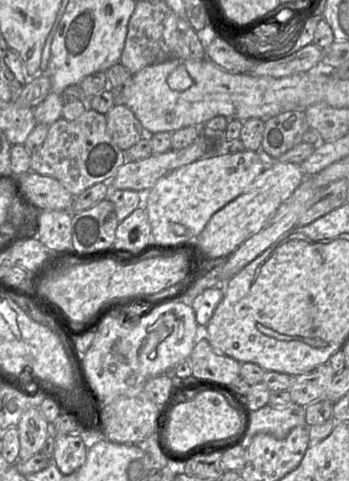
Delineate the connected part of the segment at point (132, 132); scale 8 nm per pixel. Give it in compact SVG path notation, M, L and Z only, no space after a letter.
M117 102L106 118L113 141L123 151L127 151L147 134L135 114L122 102Z

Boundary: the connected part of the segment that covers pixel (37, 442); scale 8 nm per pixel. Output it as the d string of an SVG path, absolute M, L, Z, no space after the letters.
M29 408L22 413L17 430L20 441L18 461L27 461L40 452L51 433L51 424L46 421L39 408Z

